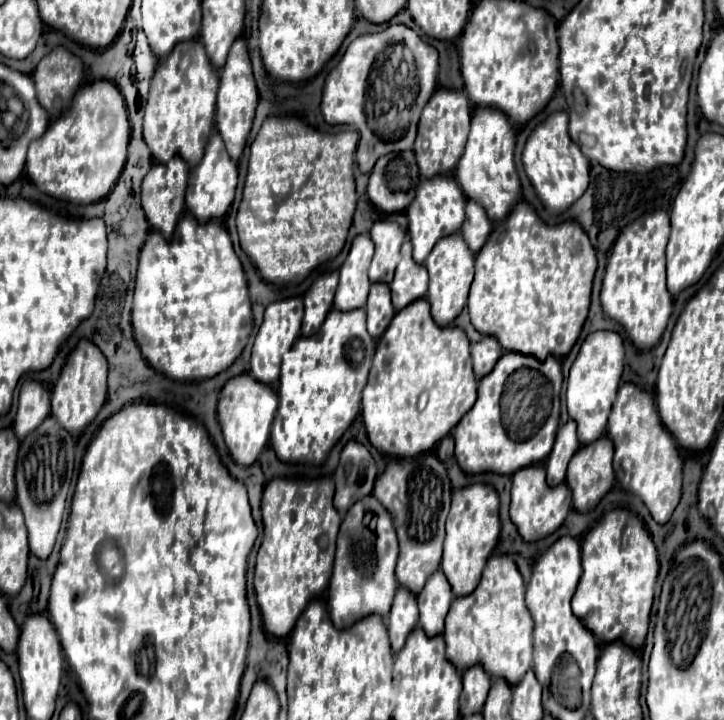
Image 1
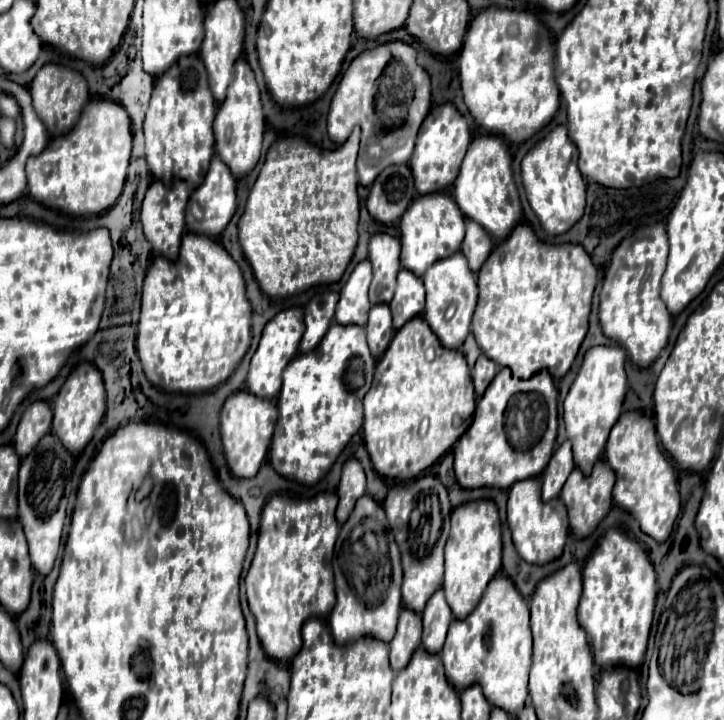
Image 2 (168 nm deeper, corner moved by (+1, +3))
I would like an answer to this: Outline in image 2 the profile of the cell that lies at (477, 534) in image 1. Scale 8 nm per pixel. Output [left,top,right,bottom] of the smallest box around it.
[442,500,502,620]

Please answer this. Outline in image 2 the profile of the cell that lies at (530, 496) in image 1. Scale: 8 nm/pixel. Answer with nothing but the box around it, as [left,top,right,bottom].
[508,478,568,566]

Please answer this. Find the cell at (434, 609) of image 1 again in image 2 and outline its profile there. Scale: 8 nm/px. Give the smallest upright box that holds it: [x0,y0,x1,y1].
[422,590,452,654]

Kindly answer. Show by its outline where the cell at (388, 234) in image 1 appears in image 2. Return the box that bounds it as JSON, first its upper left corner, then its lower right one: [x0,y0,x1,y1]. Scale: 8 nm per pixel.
[368,234,400,304]

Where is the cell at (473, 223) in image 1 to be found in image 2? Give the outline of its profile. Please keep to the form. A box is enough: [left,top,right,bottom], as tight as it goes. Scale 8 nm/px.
[462,220,494,272]

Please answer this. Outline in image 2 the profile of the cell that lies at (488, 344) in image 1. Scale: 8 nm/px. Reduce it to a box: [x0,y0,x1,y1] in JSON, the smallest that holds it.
[472,354,498,396]

